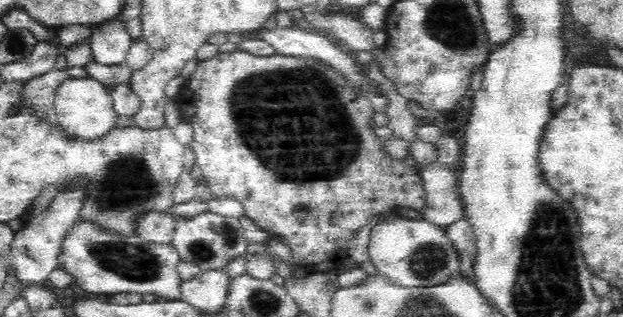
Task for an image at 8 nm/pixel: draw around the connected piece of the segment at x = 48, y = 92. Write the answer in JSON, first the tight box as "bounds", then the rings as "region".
{"bounds":[23,68,68,125],"region":[[[53,68],[43,75],[26,80],[23,90],[23,95],[34,112],[46,117],[54,125],[57,125],[58,121],[53,109],[53,97],[57,87],[68,77],[68,71],[59,71],[59,69]]]}

